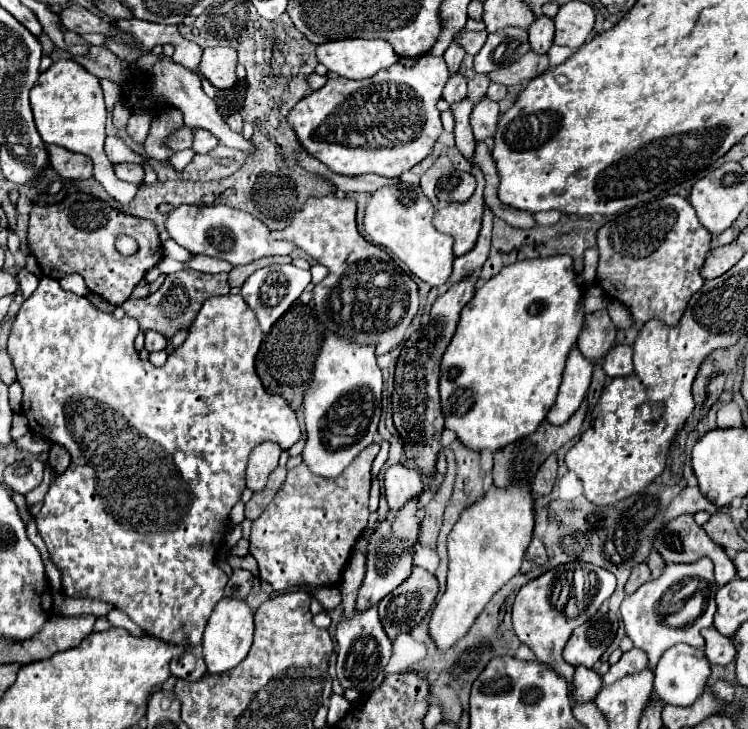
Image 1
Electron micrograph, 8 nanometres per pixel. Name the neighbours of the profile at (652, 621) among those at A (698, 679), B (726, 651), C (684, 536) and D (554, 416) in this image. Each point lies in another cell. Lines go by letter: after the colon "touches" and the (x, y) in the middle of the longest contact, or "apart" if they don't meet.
A: touches (673, 646)
B: touches (703, 636)
C: touches (698, 560)
D: apart

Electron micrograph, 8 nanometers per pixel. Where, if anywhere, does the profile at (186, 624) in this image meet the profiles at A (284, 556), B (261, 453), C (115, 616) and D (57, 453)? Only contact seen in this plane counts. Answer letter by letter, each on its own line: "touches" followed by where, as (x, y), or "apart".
A: apart
B: touches (252, 450)
C: touches (130, 618)
D: touches (69, 454)

